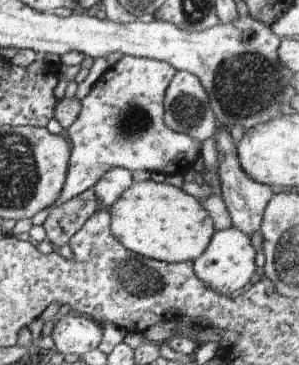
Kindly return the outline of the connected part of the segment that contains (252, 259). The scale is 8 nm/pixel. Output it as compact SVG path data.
M231 227L216 231L206 252L193 263L197 277L208 288L221 295L231 296L250 283L255 269L260 265L260 258L256 256L250 237L237 228Z

